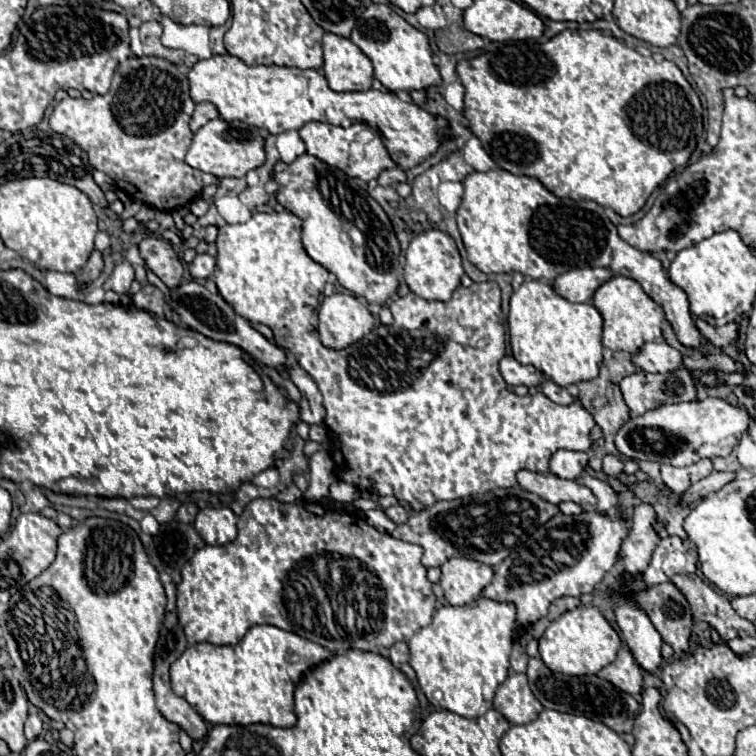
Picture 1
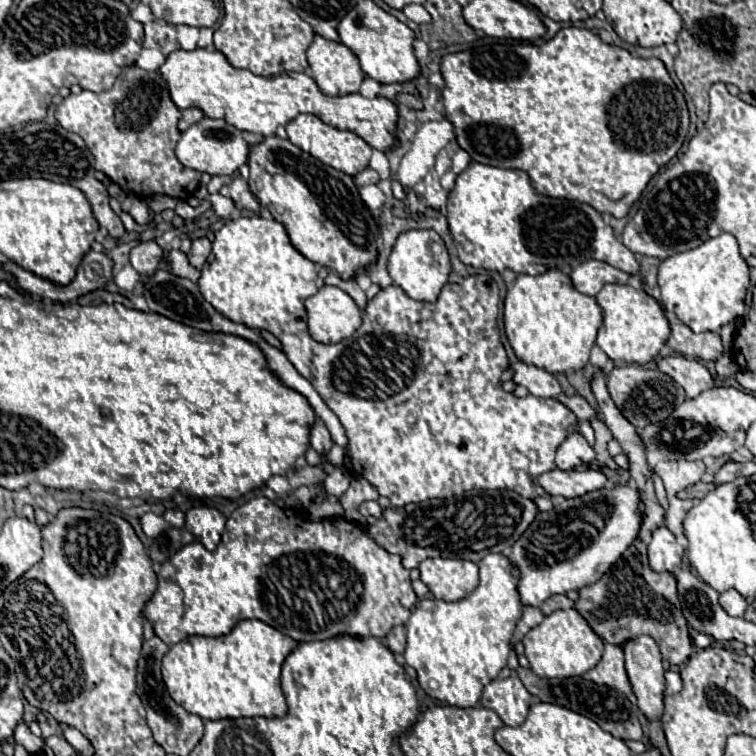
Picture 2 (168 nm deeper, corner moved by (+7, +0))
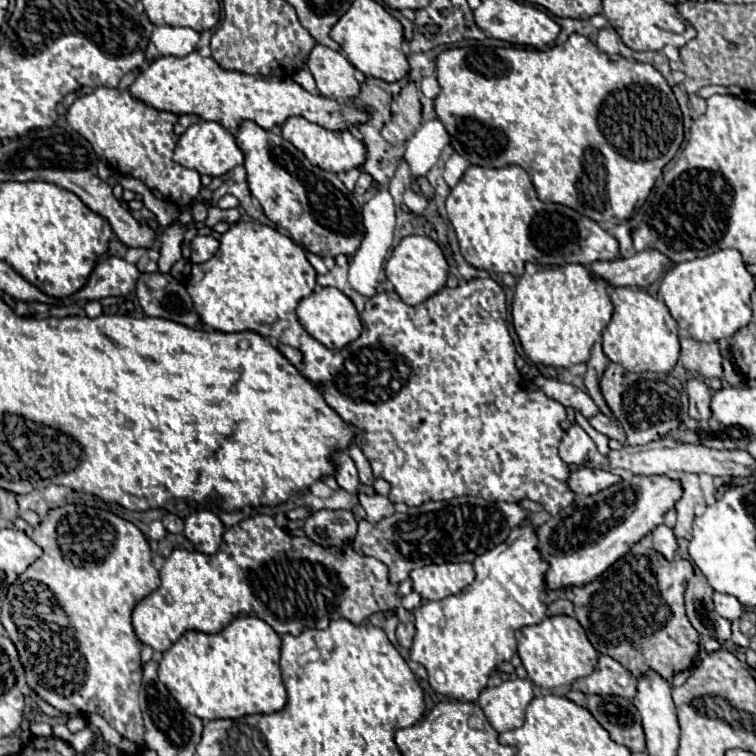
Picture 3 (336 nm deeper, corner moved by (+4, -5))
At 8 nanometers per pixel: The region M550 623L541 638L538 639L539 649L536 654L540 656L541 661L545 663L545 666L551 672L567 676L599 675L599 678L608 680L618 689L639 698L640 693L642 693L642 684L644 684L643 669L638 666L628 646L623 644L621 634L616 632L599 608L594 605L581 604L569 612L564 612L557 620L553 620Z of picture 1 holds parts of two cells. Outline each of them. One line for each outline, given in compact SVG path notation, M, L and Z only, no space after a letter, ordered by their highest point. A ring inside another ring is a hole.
M580 605L564 612L538 639L537 656L553 673L567 676L598 675L605 666L617 658L617 651L623 645L623 637L617 633L599 608L594 605Z
M625 644L617 651L617 658L598 672L599 678L603 678L614 684L625 693L639 698L642 693L644 681L643 669L638 666L631 650Z

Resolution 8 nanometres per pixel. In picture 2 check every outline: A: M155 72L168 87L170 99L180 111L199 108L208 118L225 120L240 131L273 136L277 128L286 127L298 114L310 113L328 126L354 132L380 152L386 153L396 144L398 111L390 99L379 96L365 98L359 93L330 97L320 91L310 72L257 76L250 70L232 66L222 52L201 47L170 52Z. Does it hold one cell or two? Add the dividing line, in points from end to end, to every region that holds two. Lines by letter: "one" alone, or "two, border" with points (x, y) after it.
A: one

